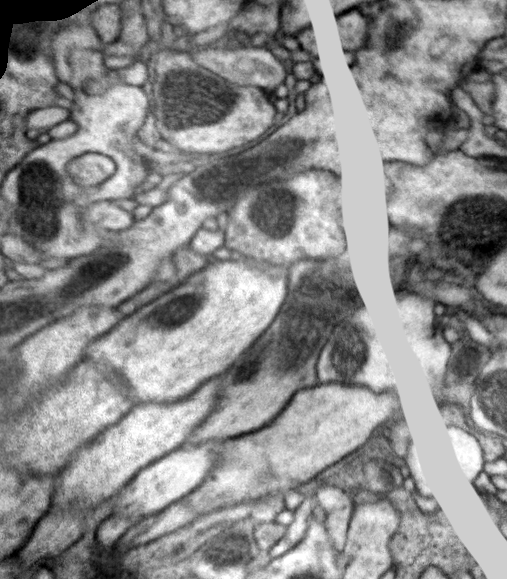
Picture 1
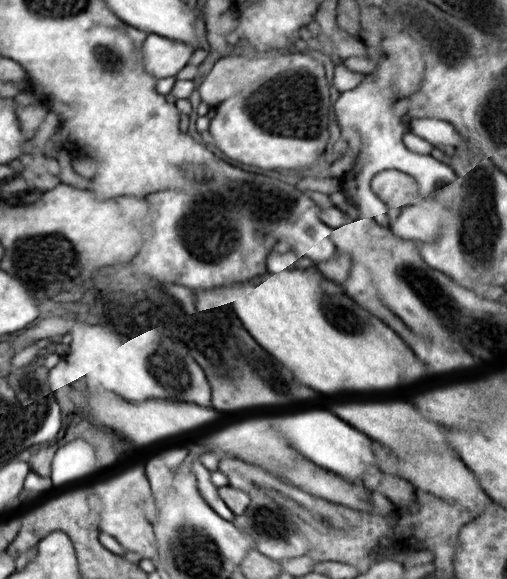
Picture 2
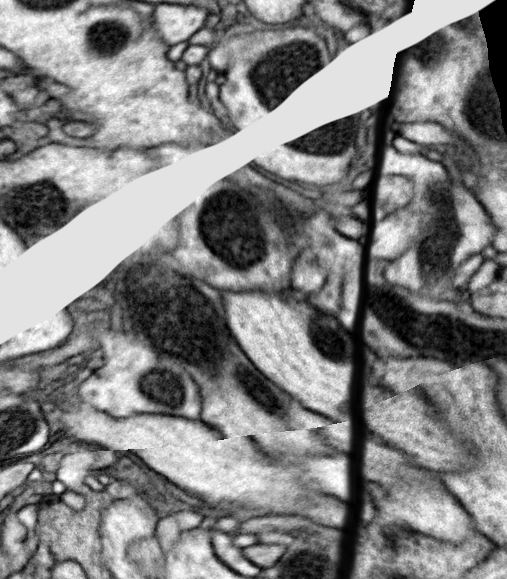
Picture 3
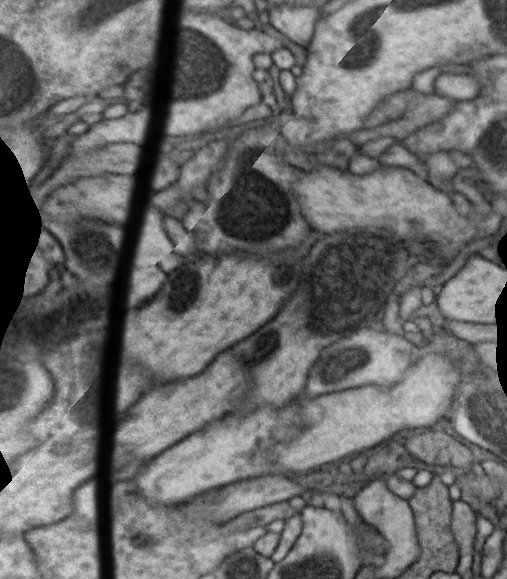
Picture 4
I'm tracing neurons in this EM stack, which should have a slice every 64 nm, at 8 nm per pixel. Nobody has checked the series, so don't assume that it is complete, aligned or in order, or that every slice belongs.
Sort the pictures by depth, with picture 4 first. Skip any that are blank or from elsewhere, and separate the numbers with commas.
4, 3, 2, 1

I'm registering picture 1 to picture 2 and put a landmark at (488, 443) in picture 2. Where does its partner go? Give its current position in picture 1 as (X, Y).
(24, 488)

